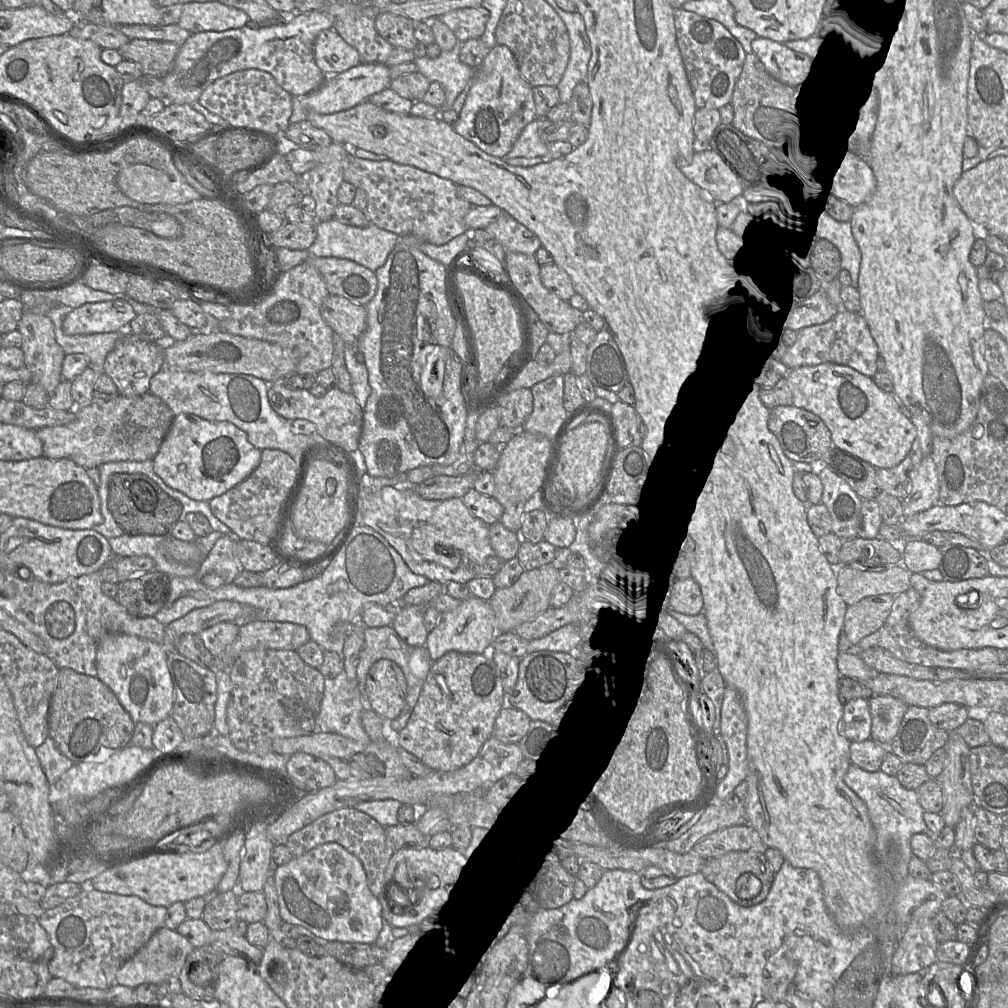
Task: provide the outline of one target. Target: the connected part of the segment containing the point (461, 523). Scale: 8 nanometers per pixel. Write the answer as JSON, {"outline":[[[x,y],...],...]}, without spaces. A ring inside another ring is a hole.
{"outline":[[[384,486],[376,492],[360,492],[359,501],[357,504],[357,517],[359,524],[369,526],[382,535],[387,540],[387,542],[401,555],[404,562],[414,574],[425,576],[429,581],[435,581],[444,586],[451,581],[467,584],[467,582],[473,578],[492,578],[497,572],[499,572],[503,563],[505,562],[496,555],[491,546],[489,526],[481,519],[473,516],[469,512],[469,510],[464,505],[462,498],[429,500],[420,497],[411,486]]]}

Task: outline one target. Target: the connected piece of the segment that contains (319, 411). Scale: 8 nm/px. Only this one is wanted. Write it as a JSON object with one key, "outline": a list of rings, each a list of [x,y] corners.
{"outline":[[[282,382],[271,383],[268,399],[272,409],[288,421],[305,419],[315,424],[316,432],[336,450],[354,452],[359,447],[360,434],[363,426],[363,410],[352,393],[345,393],[334,387],[327,389],[322,397],[313,396],[308,390],[292,390]]]}

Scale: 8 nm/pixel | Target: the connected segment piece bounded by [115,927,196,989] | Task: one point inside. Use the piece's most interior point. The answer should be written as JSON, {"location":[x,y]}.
{"location":[164,955]}

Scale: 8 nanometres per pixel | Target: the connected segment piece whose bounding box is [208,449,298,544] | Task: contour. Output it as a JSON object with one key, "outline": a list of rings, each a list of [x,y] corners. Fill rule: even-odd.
{"outline":[[[264,449],[258,467],[241,483],[208,503],[212,514],[226,525],[237,540],[267,544],[275,531],[282,500],[292,486],[298,463],[286,452]]]}

